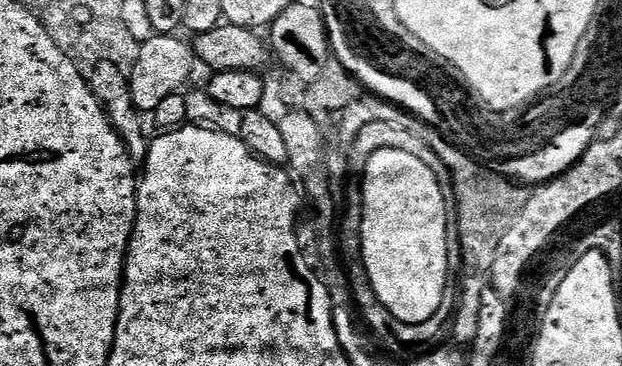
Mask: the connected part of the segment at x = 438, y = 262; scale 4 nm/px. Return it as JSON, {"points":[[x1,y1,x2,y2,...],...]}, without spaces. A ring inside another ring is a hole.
{"points":[[383,147,371,155,363,171,362,259,369,273,370,285,379,303,404,322,431,318,443,300,444,287,451,278,448,271,447,215,450,210,435,175,415,155]]}

